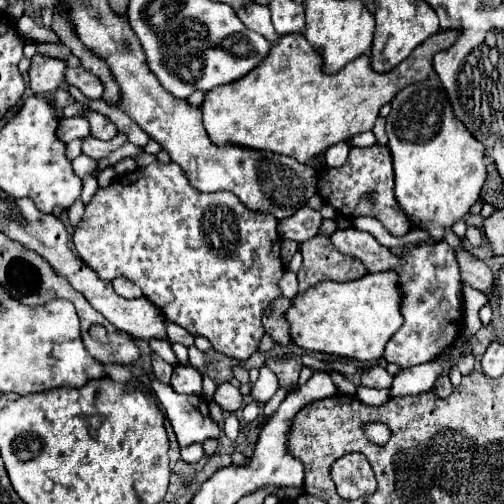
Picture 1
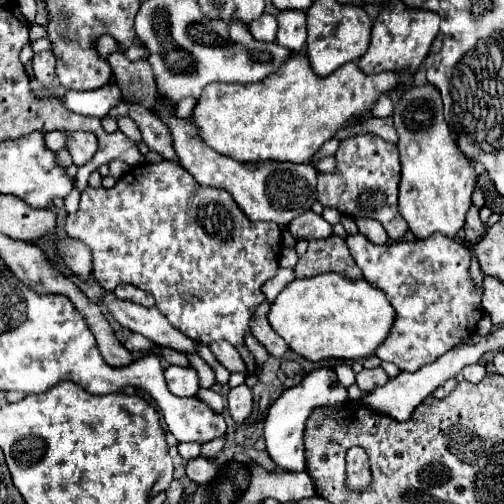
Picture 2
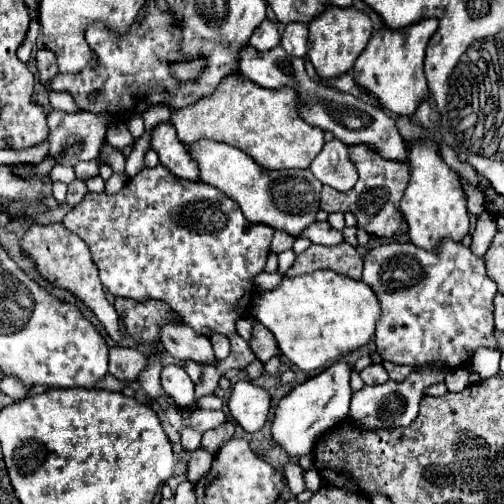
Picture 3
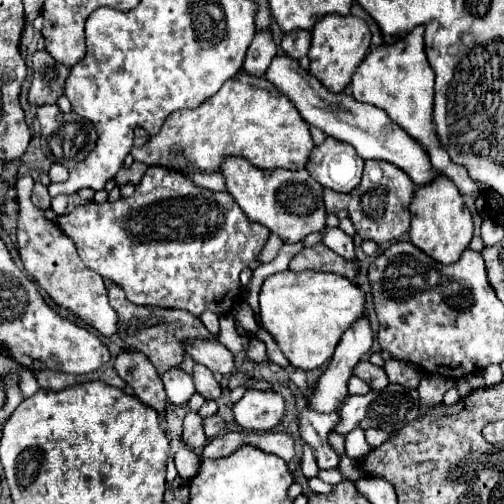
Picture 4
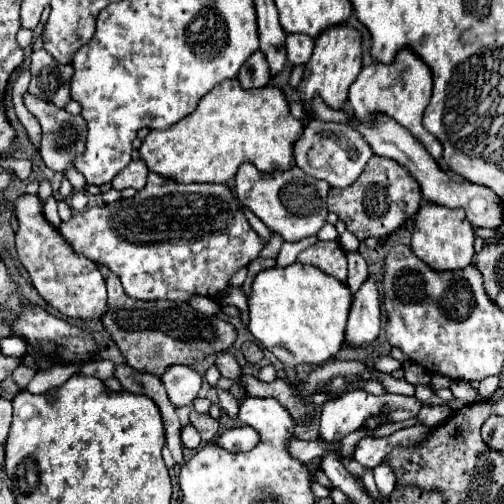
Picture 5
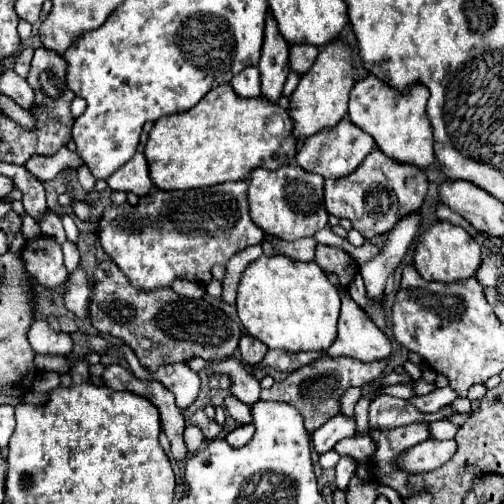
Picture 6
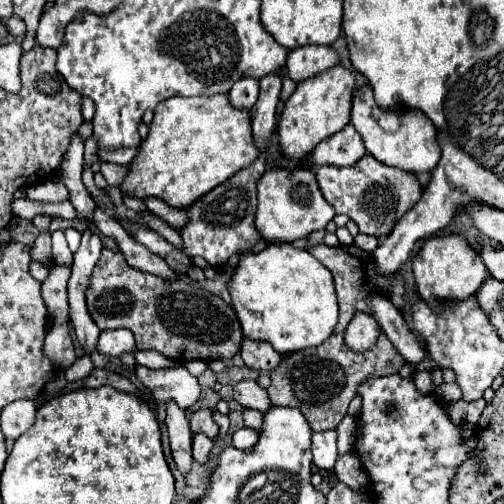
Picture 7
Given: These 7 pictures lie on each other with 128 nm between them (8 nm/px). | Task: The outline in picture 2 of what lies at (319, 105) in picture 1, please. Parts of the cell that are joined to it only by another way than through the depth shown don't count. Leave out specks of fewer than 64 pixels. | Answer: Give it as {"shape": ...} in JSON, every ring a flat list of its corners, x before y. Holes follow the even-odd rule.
{"shape":[[292,54,288,64,280,68,276,76,268,76,268,80,260,84,226,84,214,82,208,84,200,98,196,100,192,120,200,132,200,138,206,140,208,146,218,152,232,156,240,162,310,162,312,156,322,148,326,140,330,140,336,130,344,128,350,118,366,120,370,118,370,104,384,92,392,90,398,84,396,74,362,74,360,68,350,62,326,78,320,78,312,72,310,62,302,54]]}

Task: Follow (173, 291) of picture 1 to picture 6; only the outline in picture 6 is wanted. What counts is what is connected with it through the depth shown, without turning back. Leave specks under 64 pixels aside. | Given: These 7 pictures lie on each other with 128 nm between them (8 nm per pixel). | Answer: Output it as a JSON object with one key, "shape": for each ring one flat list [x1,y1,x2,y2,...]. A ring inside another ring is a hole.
{"shape":[[236,180,236,182,224,182,208,188,198,190,186,190,186,192,164,192,158,188,152,188,152,192,140,200,138,206,120,204,112,206,104,212,104,218,100,220,98,232,100,242,106,254,118,264,118,268,128,274,128,280,142,290,152,290,160,286,170,286,174,278,188,278,192,282,210,282,212,272,210,268,214,264,226,264,236,252,244,250,246,246,254,246,262,242,264,232,252,222,250,208,248,208,248,180]]}

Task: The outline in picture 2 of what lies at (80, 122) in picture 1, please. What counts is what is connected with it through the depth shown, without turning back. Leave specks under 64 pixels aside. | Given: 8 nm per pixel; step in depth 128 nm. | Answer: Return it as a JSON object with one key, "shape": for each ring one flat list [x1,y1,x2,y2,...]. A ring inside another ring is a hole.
{"shape":[[50,132,44,136,44,146,52,152,58,152,60,148,64,148,64,140,66,140,66,132]]}

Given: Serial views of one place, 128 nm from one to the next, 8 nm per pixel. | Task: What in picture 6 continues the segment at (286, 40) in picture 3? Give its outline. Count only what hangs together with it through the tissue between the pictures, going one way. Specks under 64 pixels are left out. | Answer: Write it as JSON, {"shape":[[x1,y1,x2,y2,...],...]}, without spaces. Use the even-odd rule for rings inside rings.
{"shape":[[294,44,290,48,290,68,296,74,306,74,318,56,318,48,312,44]]}

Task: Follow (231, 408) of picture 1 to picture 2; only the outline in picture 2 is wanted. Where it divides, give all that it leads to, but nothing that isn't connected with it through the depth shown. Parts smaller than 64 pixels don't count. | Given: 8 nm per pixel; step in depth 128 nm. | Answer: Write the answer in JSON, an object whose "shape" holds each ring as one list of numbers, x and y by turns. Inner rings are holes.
{"shape":[[246,384,230,388,230,392,228,392,228,406,254,406,252,390]]}

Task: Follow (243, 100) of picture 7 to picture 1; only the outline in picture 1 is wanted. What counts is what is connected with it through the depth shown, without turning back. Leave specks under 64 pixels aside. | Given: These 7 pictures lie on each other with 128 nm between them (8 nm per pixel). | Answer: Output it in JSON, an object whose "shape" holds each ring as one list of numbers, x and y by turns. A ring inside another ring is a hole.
{"shape":[[248,4,248,8,242,8,240,12,236,12,238,18,254,32,262,34,266,40,270,40,272,44,278,42,280,36,276,36,276,30,272,28,270,22,270,10,266,6,260,4]]}

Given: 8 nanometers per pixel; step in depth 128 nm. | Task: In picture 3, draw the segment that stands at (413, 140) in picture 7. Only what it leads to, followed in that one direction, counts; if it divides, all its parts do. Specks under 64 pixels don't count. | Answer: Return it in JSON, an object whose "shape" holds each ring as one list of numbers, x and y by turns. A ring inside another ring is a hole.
{"shape":[[428,18,400,30,384,28,376,32,354,64,356,84,368,94,372,94,384,110,410,118,412,112,416,112,416,108,420,106,420,102,428,98,428,82,424,76,424,50,436,28,438,20],[460,178,460,182,462,182,462,188,464,188,466,196,468,196,468,212,474,214,474,216,480,216,484,212,484,194,482,194,482,188,472,186,464,178]]}

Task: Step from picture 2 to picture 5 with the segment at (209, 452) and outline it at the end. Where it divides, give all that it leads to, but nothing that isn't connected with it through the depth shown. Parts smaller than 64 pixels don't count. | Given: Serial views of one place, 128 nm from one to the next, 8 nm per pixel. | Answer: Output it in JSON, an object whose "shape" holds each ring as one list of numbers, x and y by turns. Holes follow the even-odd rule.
{"shape":[[192,412,190,414,190,424,200,432,204,442,212,442,218,436,218,420,214,420,210,414]]}

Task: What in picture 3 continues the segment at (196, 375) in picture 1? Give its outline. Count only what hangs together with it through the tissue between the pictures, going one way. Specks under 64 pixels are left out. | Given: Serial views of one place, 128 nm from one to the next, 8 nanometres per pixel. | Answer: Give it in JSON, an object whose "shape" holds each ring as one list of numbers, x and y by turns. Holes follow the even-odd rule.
{"shape":[[166,366,162,370,162,388,180,408,186,408,194,402,194,384,180,366]]}

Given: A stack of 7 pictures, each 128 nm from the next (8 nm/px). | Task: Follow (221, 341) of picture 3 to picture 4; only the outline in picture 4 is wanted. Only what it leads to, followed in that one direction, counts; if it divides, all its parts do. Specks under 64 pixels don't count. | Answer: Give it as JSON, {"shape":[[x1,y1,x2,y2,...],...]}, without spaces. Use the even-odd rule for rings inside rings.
{"shape":[[204,310,202,316,200,316,200,320,202,320,202,324,204,324,212,334,218,334,218,332,220,332,220,326,218,326,218,314,216,314,216,312]]}

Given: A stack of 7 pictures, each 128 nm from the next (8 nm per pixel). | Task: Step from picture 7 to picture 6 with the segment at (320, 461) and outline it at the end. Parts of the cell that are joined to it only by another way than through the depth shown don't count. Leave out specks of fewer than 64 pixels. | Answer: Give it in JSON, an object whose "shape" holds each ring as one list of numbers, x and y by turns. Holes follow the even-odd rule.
{"shape":[[338,414,330,418,324,426,312,432,312,444,318,454,324,454,334,448,334,444,342,438,350,438,356,434,356,424,354,418,348,418,344,414]]}

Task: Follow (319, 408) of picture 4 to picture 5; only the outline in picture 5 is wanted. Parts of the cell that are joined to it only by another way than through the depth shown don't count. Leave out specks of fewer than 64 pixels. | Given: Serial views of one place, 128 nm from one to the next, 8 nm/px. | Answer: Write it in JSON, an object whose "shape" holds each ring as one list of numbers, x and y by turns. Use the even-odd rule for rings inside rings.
{"shape":[[368,278,362,288,354,294,352,298,352,308,350,308,350,316,348,316,348,326,346,326,346,342,356,348,356,346,366,346,370,342,376,340,380,332,380,292,376,286,374,278]]}

